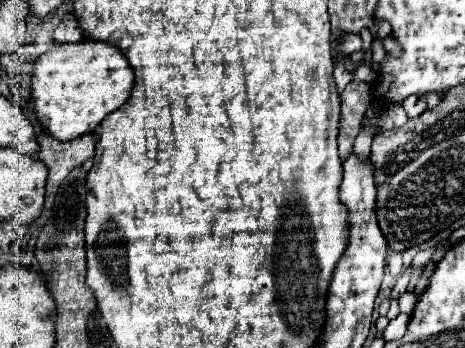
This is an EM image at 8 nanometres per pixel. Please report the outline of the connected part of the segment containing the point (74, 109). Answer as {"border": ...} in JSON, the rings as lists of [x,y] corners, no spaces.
{"border":[[[99,40],[57,44],[35,60],[31,80],[37,118],[57,140],[73,140],[93,132],[107,114],[117,110],[129,98],[131,88],[133,68],[129,68],[123,52]]]}

